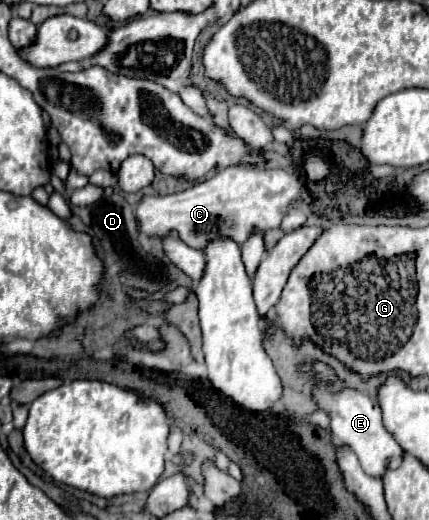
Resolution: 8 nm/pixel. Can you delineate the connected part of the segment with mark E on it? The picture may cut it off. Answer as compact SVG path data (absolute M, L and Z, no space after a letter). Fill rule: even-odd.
M327 386L317 388L315 402L319 404L321 410L325 410L331 416L333 442L349 446L349 450L357 454L363 470L369 476L381 480L387 470L399 468L405 450L399 446L399 442L395 442L395 438L391 438L391 434L387 434L387 428L383 426L383 414L377 402L355 390L341 390L339 394L331 394Z

